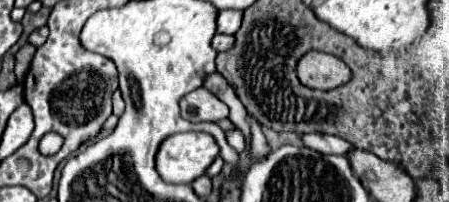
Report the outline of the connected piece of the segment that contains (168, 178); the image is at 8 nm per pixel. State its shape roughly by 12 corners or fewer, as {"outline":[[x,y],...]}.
{"outline":[[208,133],[170,135],[156,153],[166,183],[192,183],[218,157]]}

